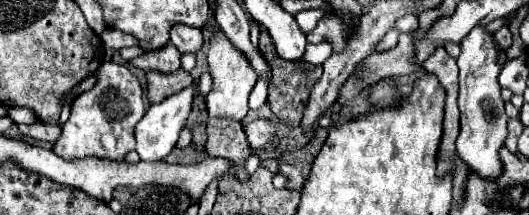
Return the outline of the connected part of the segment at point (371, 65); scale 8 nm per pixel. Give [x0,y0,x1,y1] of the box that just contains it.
[336,33,418,105]

